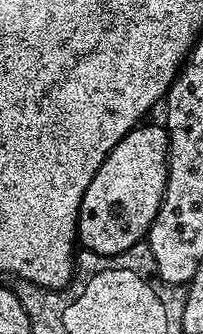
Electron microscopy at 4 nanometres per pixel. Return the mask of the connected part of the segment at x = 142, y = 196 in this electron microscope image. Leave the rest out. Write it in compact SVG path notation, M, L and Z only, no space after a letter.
M160 125L144 126L133 127L114 149L110 149L82 197L76 234L83 250L114 255L130 249L147 236L162 205L168 180L168 133Z

